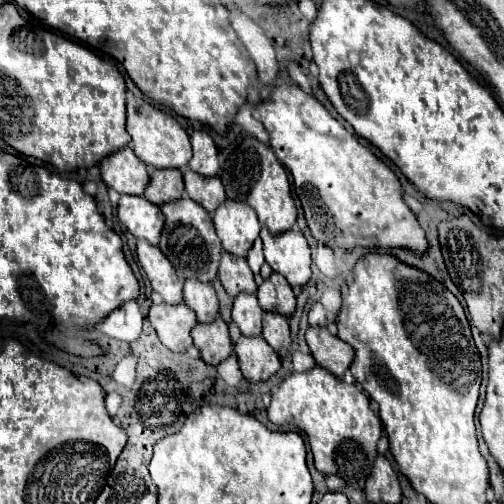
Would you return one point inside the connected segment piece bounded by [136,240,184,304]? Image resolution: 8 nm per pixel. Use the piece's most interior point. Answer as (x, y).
(164, 279)

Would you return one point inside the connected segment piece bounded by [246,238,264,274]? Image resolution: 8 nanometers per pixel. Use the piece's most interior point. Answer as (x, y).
(255, 258)

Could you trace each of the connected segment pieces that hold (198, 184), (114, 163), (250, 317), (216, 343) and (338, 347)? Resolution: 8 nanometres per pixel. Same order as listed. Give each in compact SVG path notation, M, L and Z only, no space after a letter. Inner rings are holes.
M186 170L184 172L184 184L186 184L186 194L194 202L204 206L204 210L210 214L220 204L226 202L226 192L224 192L224 186L222 186L218 176L204 178L204 176L196 176L192 170Z
M128 146L104 158L100 162L100 172L106 186L114 188L120 194L142 196L146 186L150 184L148 166Z
M240 294L234 300L232 320L244 336L260 336L262 332L262 308L254 294Z
M220 316L212 324L196 324L196 328L192 330L192 338L194 346L200 350L202 360L210 366L218 366L234 354L228 326Z
M308 328L306 342L318 366L326 368L336 378L342 378L354 360L354 350L328 328Z

